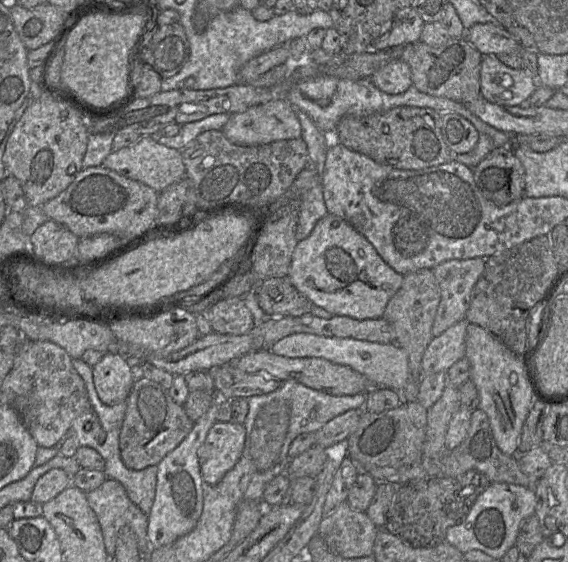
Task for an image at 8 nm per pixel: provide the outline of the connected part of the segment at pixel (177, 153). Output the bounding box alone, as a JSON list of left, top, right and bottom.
[102,136,186,193]

